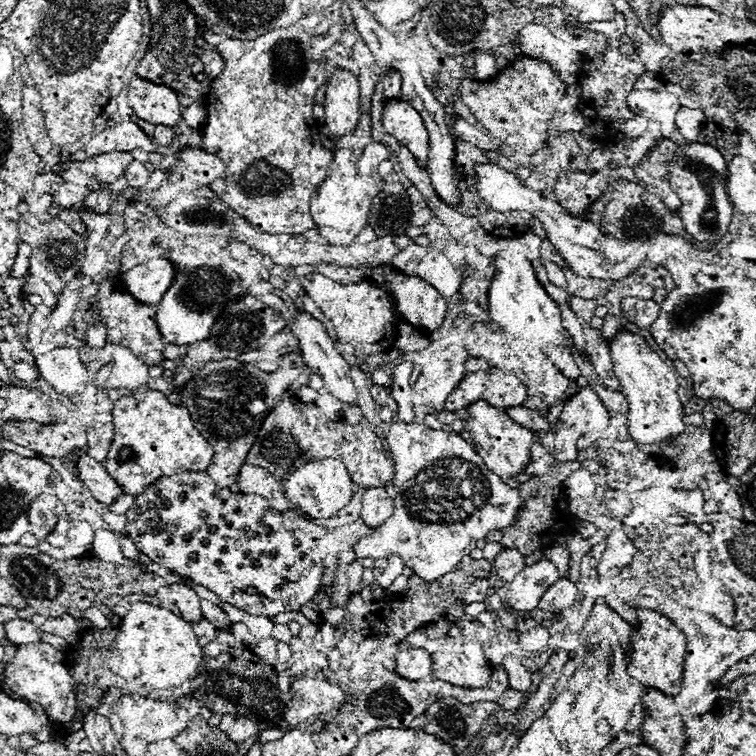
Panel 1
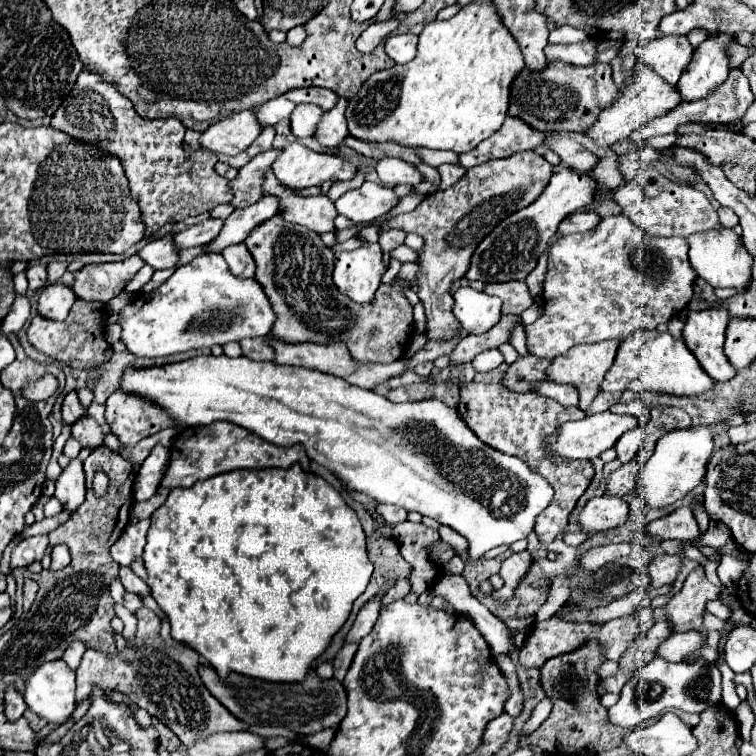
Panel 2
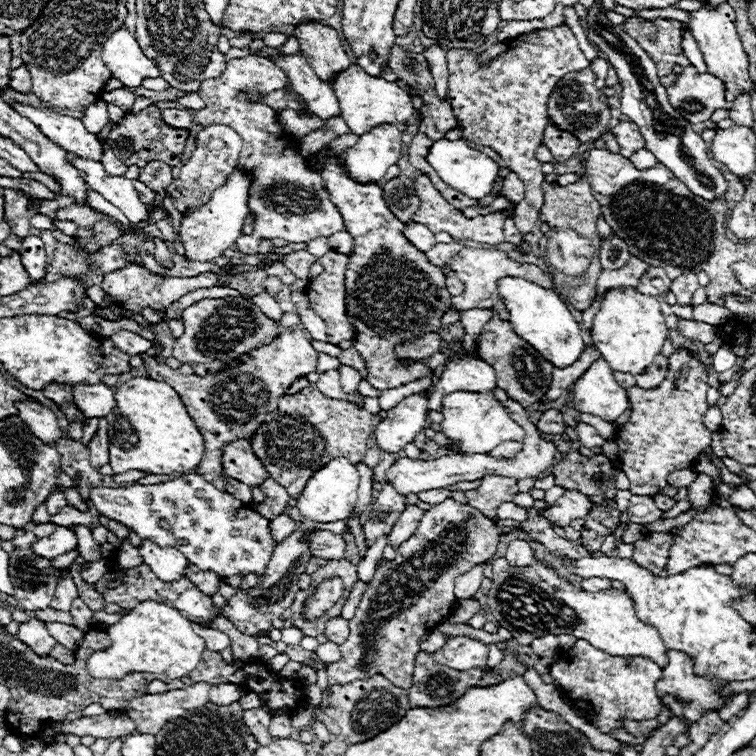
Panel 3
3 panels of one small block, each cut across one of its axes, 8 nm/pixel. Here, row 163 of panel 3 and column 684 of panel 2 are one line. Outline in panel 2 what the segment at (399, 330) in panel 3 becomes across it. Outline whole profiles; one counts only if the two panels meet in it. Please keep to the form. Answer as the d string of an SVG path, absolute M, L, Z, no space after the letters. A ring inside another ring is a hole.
M724 308L696 310L688 314L682 330L686 346L716 382L726 382L736 376L736 370L724 356L724 334L728 320L730 314Z

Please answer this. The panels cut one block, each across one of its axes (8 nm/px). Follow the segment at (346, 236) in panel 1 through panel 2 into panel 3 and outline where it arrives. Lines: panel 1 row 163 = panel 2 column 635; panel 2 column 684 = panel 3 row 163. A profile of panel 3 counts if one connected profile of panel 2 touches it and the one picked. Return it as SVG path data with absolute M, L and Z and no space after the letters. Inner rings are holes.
M380 124L358 138L354 148L344 150L342 162L358 182L380 182L386 170L402 154L402 132L396 124Z

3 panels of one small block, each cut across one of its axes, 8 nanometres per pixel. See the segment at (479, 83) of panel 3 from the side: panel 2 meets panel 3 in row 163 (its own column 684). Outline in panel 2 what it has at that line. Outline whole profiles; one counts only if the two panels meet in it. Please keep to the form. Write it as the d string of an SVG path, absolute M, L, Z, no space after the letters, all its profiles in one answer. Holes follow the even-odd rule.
M680 506L678 510L648 522L646 534L656 538L672 538L672 540L694 540L700 534L698 520L690 506Z

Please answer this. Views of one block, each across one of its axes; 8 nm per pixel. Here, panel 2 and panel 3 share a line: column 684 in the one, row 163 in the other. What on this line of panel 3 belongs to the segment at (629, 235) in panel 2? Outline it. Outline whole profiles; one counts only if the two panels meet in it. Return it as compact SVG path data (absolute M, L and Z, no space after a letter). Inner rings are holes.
M246 56L230 60L226 70L212 80L200 84L198 94L204 98L206 108L196 112L196 122L202 126L226 124L234 128L242 140L240 168L254 172L254 184L250 186L250 210L256 216L254 234L242 234L236 240L236 250L250 256L258 252L260 238L282 238L286 242L308 242L320 236L332 236L344 230L340 210L330 202L324 182L318 172L310 172L302 156L296 154L296 144L284 134L276 122L276 112L264 104L248 102L244 92L280 90L288 84L286 74L268 58Z

